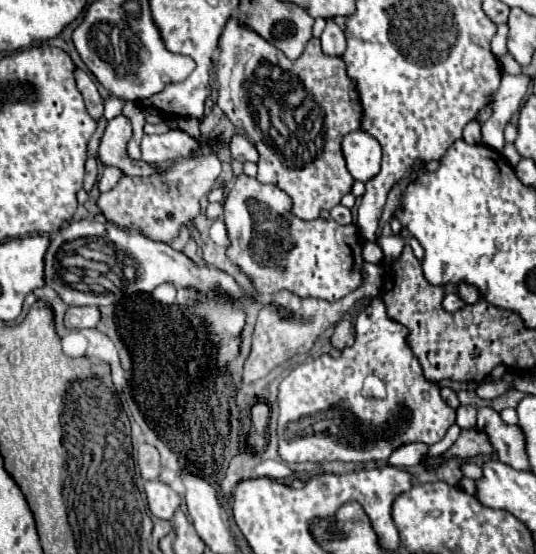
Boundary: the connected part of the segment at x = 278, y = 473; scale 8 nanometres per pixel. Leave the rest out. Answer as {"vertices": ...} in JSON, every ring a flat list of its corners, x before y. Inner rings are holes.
{"vertices":[[269,459,269,461,263,461,263,463,259,463,255,467,255,475,257,477,271,477,271,479,277,479,279,481,279,479,291,477,293,475,293,469,287,463,283,463,283,461]]}

